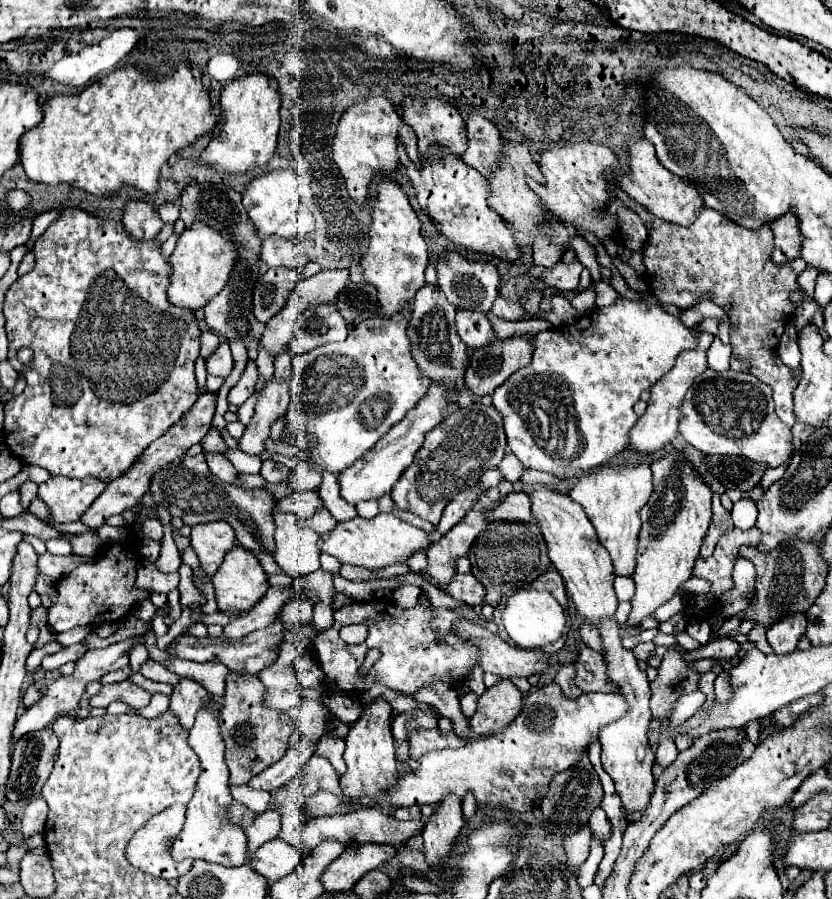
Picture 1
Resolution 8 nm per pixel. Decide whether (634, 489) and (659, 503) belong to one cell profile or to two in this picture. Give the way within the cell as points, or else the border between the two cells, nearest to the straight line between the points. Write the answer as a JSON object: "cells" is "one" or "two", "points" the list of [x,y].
{"cells":"two","points":[[632,576],[636,565],[638,536],[639,529],[641,528],[640,510],[647,504],[647,501],[649,501],[653,494],[650,461]]}

